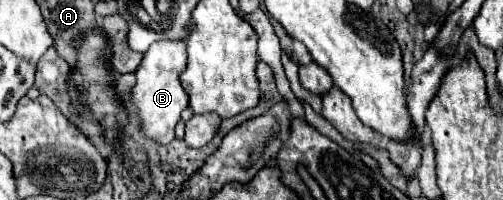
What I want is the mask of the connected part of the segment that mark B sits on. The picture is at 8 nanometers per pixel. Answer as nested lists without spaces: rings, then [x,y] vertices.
[[[181,40],[177,42],[155,42],[147,54],[143,56],[135,76],[137,82],[131,90],[133,94],[133,104],[137,108],[137,116],[141,120],[141,134],[157,144],[169,144],[175,138],[175,124],[181,120],[181,110],[189,106],[189,96],[185,94],[179,74],[185,70],[185,44]]]

